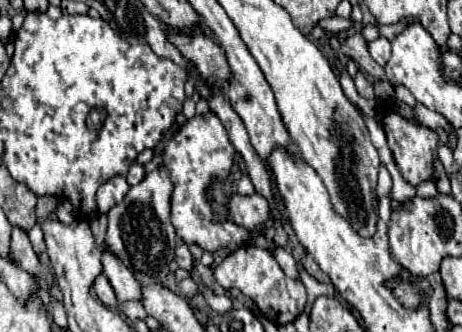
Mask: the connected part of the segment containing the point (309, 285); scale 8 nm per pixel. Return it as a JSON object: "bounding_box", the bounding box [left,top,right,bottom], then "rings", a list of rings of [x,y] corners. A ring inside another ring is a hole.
{"bounding_box":[297,265,335,307],"rings":[[[297,265],[297,269],[299,269],[299,277],[301,277],[301,283],[305,285],[305,289],[307,289],[307,295],[309,295],[309,301],[307,301],[307,307],[313,303],[313,299],[317,299],[317,297],[321,297],[321,295],[327,295],[327,297],[331,297],[333,293],[335,293],[335,289],[333,287],[329,287],[329,285],[325,285],[325,283],[319,283],[317,279],[313,279],[305,269],[303,269],[303,265]]]}

